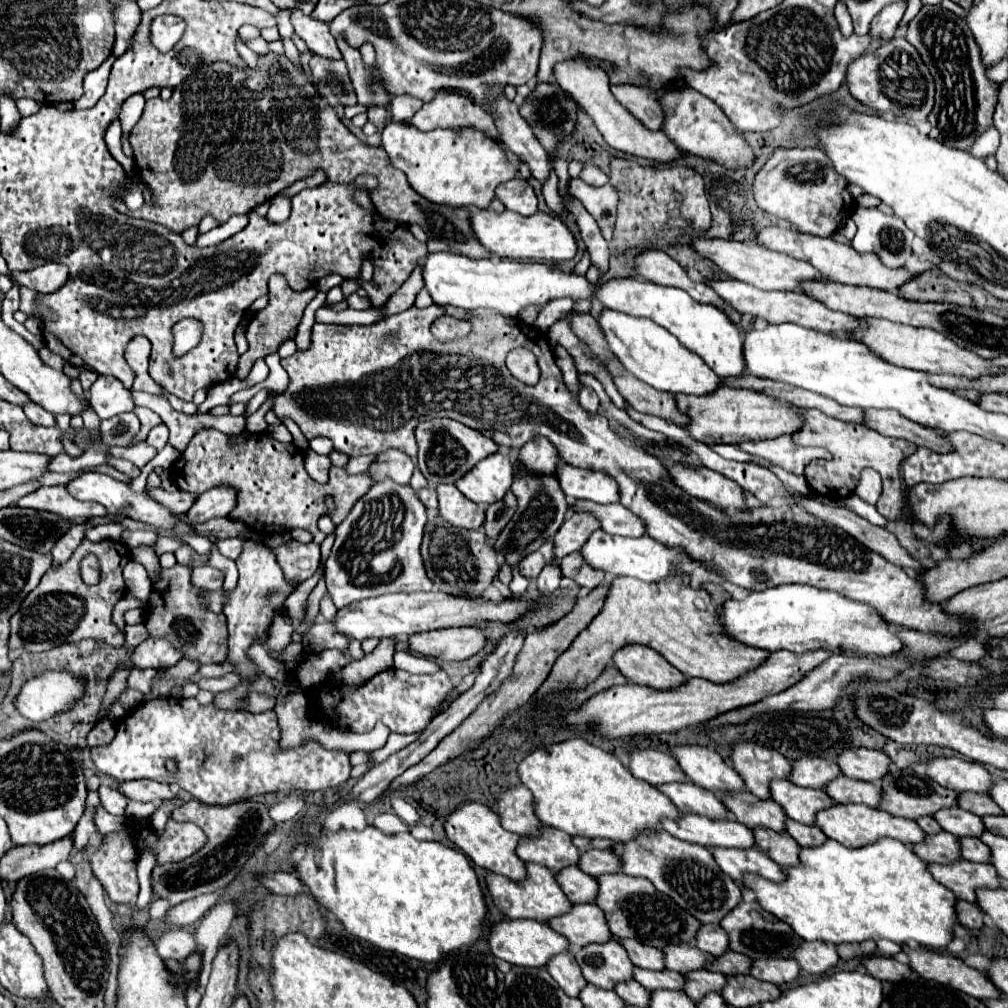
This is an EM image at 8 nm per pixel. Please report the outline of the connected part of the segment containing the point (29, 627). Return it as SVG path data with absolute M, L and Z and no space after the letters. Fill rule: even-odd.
M84 538L80 546L72 552L68 562L60 564L56 570L50 568L40 584L24 598L20 610L10 618L12 634L10 648L22 648L28 652L44 652L66 642L78 642L84 638L102 640L112 646L124 644L122 630L112 622L112 608L124 596L126 584L122 578L122 556L128 548L120 542L90 542ZM86 552L94 552L100 560L102 580L96 586L86 586L80 578L80 558Z

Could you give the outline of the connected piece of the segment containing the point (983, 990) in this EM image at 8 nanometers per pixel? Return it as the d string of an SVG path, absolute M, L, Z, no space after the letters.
M902 946L902 952L910 958L910 968L926 980L952 986L978 1000L1000 996L996 986L992 986L992 982L982 972L966 966L960 958L954 958L944 952L934 952L922 946Z

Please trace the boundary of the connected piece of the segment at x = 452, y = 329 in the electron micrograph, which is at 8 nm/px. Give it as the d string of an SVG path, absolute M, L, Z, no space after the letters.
M440 316L432 328L432 332L436 334L436 338L440 340L450 340L456 336L464 336L468 334L470 326L466 320L456 320L452 316Z

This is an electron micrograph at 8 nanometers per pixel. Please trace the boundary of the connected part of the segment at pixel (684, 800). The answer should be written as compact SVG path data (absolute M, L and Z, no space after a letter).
M670 782L670 784L660 784L656 788L664 792L680 812L702 814L714 820L730 818L726 806L718 800L714 792L704 790L692 782Z

